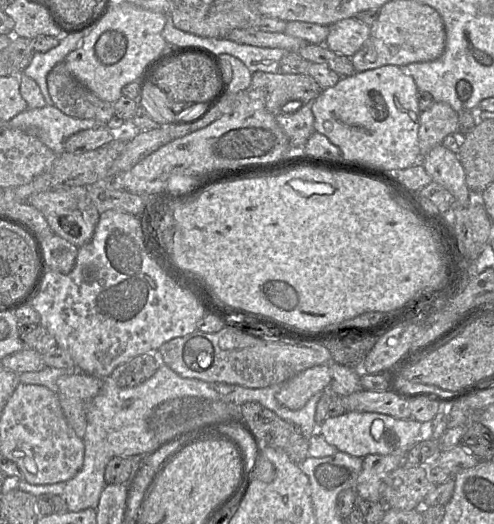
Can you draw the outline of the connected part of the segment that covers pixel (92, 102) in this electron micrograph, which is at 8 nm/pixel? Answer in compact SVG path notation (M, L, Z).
M64 61L58 63L47 76L48 91L54 105L64 114L76 119L94 119L102 125L107 125L115 115L114 104L98 98L93 92L83 86L67 69Z

